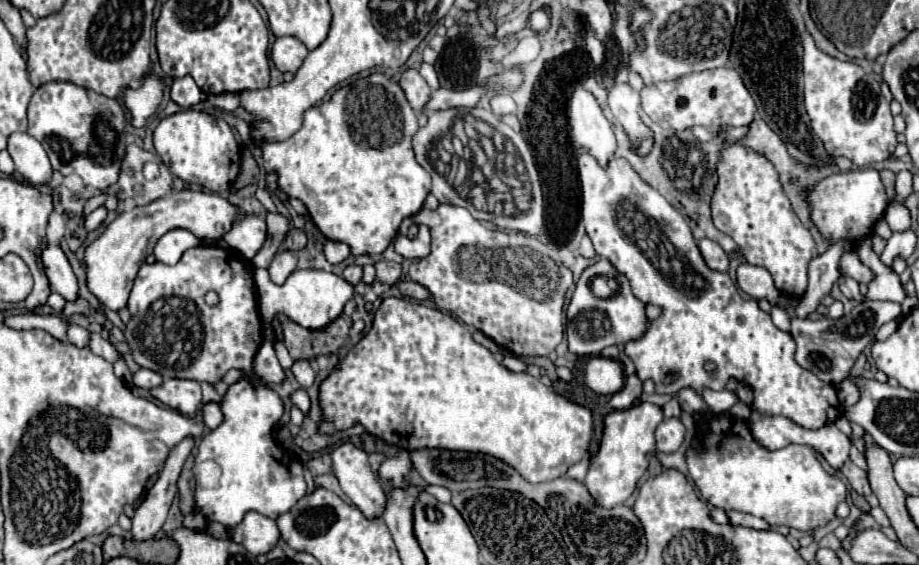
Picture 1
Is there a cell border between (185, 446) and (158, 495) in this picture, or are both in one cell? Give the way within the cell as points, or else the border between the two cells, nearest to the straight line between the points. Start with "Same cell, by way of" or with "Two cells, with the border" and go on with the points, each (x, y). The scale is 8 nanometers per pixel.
Same cell, by way of (159, 493)

